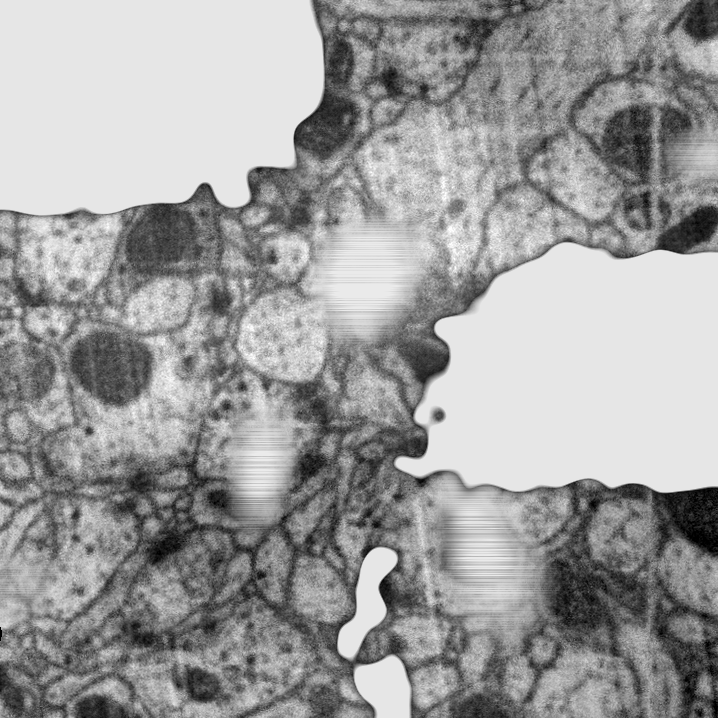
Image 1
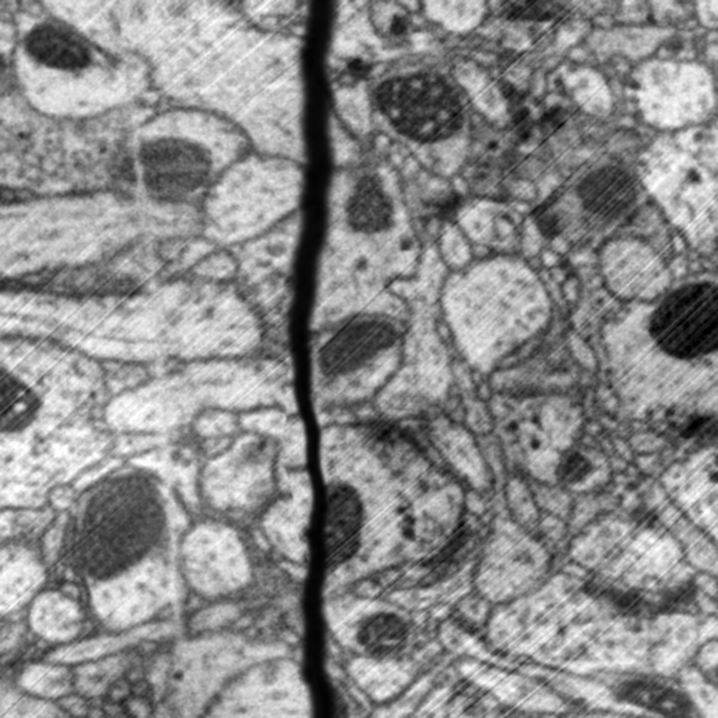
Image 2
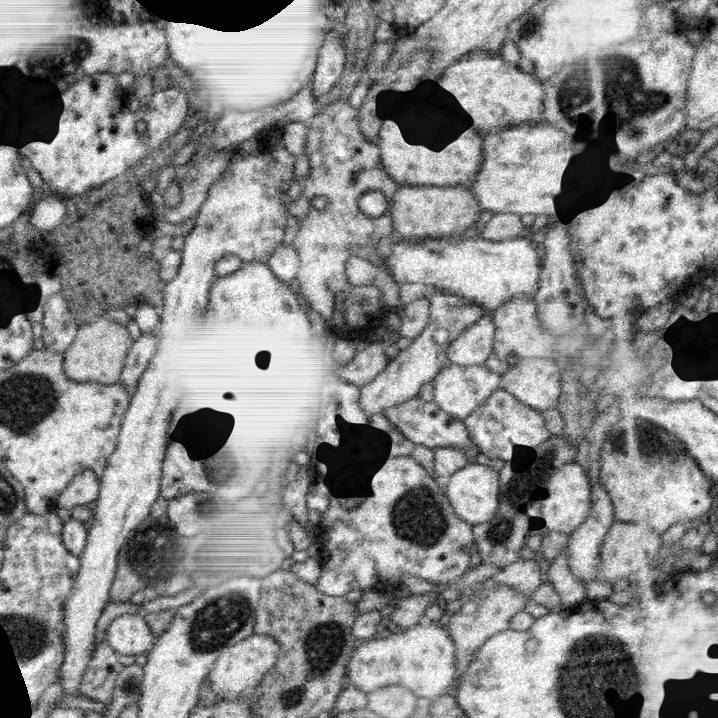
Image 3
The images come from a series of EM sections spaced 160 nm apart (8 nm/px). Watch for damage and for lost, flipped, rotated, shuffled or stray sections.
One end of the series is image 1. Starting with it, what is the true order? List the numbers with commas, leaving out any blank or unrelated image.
1, 2, 3

